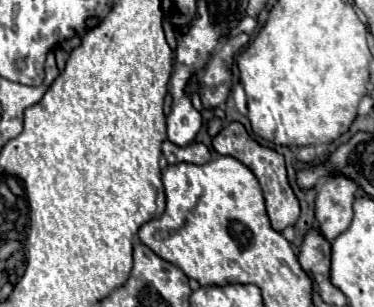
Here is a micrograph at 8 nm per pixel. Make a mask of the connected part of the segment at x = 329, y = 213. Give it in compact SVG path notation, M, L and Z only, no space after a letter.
M327 176L323 186L319 186L315 216L327 240L337 238L337 234L349 228L349 222L353 220L353 200L357 188L357 182L347 176Z

